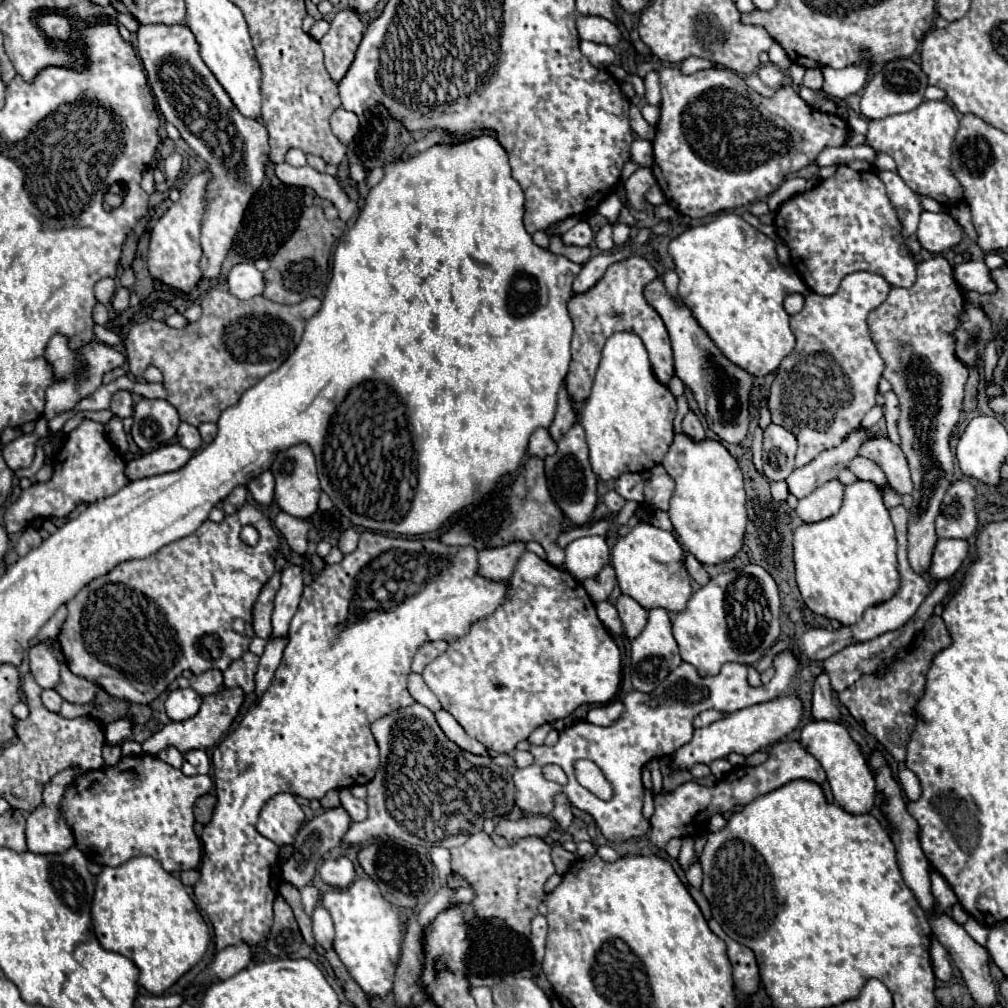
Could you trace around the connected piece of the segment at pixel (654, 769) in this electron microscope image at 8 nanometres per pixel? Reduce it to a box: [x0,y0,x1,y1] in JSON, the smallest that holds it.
[648,760,662,794]

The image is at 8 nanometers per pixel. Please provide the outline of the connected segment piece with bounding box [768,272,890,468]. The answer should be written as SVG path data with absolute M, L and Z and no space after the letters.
M872 272L848 274L836 294L808 294L804 308L790 318L796 336L794 350L782 360L770 388L772 422L792 430L798 440L796 466L806 466L820 452L838 446L860 426L862 416L876 404L884 360L868 334L866 318L880 306L890 286Z

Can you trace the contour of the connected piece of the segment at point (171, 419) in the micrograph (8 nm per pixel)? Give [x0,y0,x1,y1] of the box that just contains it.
[132,398,180,450]

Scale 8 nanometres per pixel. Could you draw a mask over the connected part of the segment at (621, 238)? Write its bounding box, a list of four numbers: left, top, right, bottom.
[612,222,630,248]

